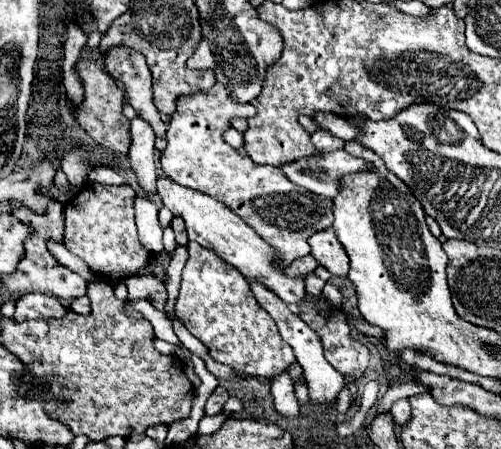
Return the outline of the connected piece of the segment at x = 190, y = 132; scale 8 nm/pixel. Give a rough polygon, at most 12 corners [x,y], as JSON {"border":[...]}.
{"border":[[221,83],[179,99],[159,161],[219,199],[285,265],[331,227],[333,203],[259,167],[223,139]]}

